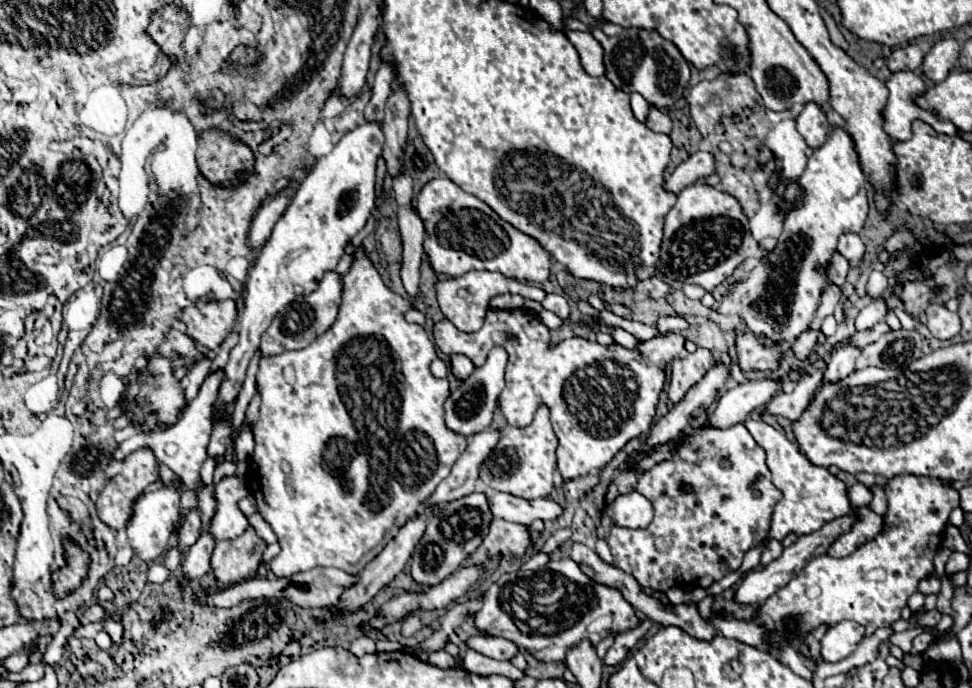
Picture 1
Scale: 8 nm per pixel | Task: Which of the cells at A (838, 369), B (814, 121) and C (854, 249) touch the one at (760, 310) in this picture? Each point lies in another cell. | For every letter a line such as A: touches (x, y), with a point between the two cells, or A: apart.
A: apart
B: touches (825, 139)
C: touches (843, 233)

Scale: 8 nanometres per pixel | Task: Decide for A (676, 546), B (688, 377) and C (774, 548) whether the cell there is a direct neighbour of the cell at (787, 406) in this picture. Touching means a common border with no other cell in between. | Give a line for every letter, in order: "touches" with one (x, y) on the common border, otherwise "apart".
A: apart
B: apart
C: apart

